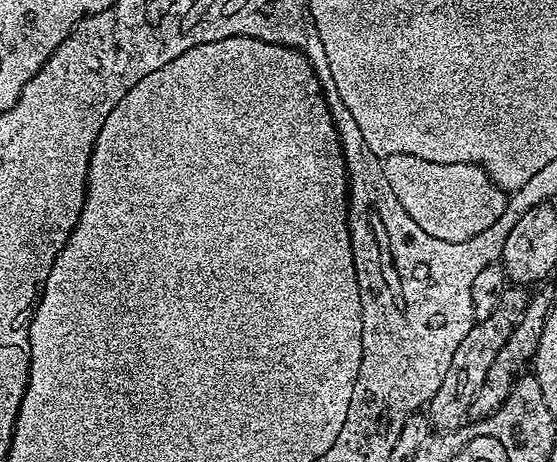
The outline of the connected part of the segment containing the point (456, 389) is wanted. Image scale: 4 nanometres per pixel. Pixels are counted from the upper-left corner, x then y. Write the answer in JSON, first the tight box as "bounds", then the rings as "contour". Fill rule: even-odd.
{"bounds":[425,286,529,433],"contour":[[[509,286],[501,294],[501,302],[493,314],[484,320],[476,320],[475,325],[465,334],[465,339],[457,346],[437,394],[433,394],[430,404],[426,405],[425,415],[431,421],[436,433],[456,432],[468,423],[469,413],[473,406],[473,398],[477,398],[477,390],[481,390],[481,382],[485,382],[485,374],[489,374],[489,366],[493,366],[493,358],[497,358],[497,350],[509,342],[509,334],[513,334],[513,326],[521,322],[521,314],[525,310],[529,292],[523,286]]]}

